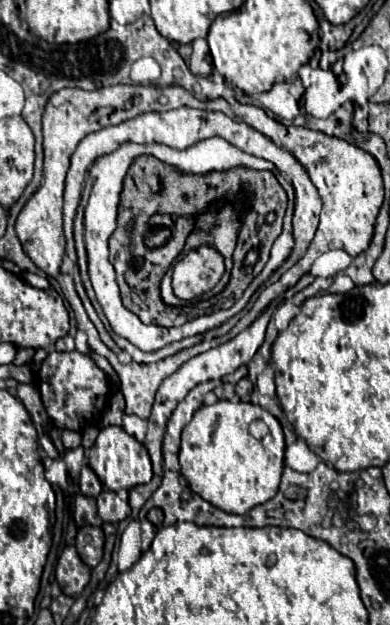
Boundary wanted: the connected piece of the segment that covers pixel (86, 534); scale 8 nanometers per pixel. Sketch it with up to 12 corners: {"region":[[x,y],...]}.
{"region":[[84,526],[76,536],[82,562],[94,568],[102,560],[104,532]]}

